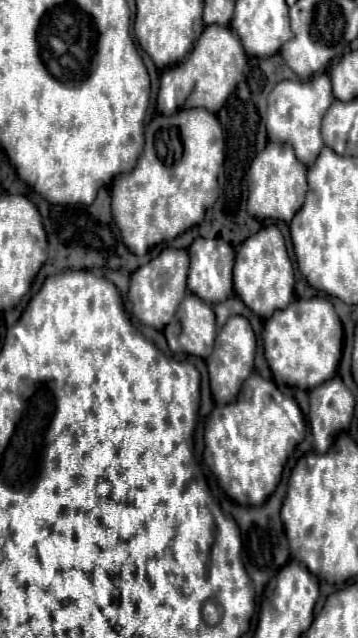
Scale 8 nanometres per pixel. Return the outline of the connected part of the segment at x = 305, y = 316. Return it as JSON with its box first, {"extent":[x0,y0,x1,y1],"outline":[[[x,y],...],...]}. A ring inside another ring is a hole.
{"extent":[264,297,342,389],"outline":[[[312,297],[312,299],[296,299],[288,309],[276,311],[264,327],[264,355],[274,375],[274,381],[282,381],[290,387],[314,389],[320,383],[332,379],[336,375],[340,357],[342,357],[342,323],[326,297]]]}

